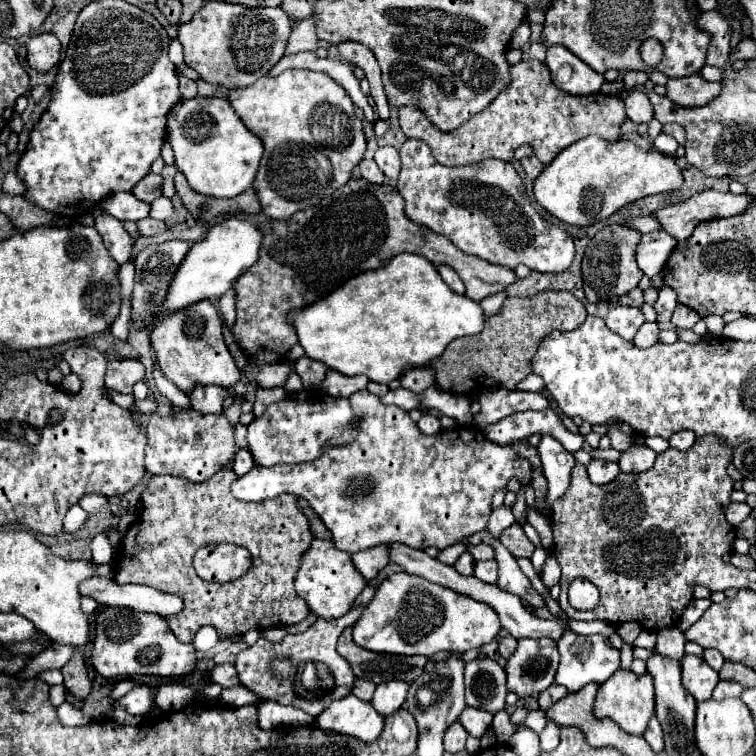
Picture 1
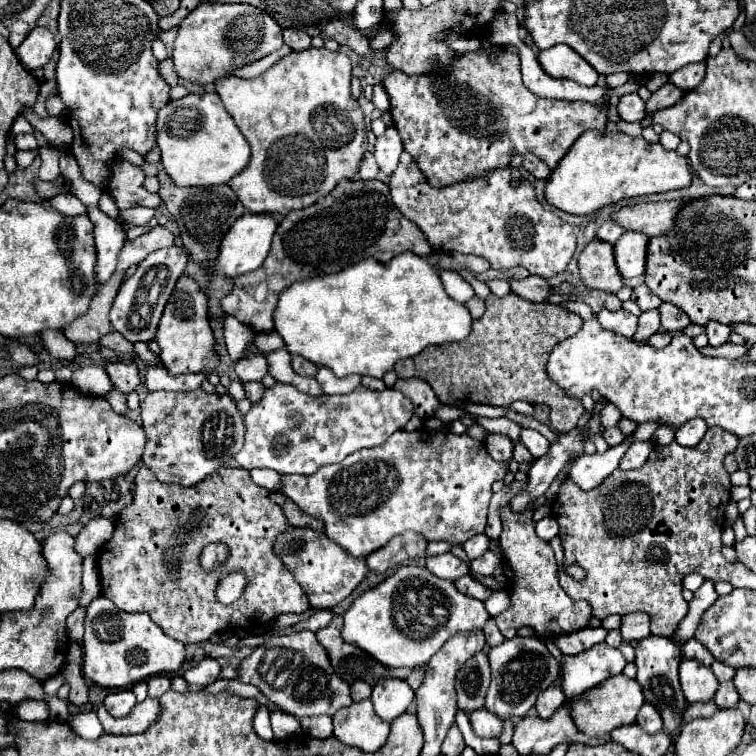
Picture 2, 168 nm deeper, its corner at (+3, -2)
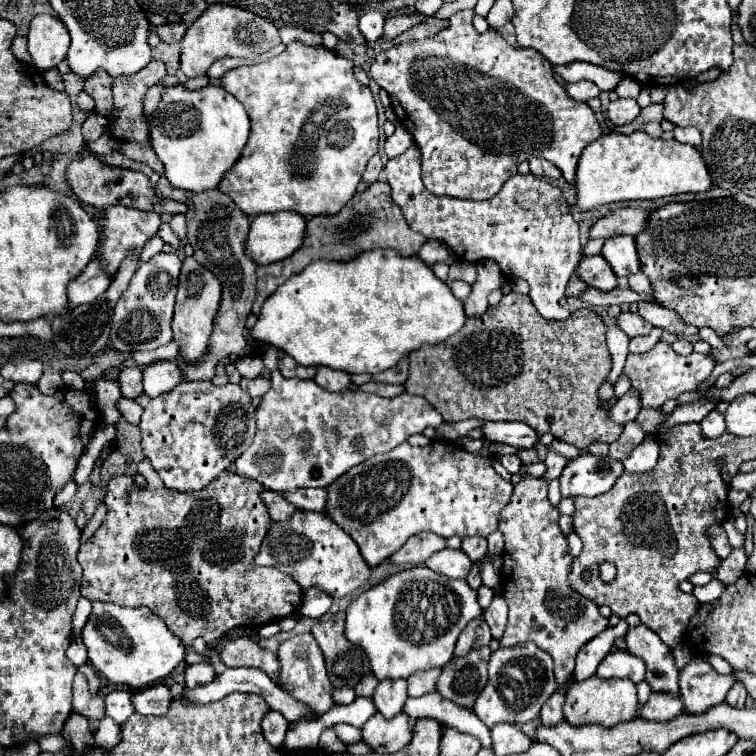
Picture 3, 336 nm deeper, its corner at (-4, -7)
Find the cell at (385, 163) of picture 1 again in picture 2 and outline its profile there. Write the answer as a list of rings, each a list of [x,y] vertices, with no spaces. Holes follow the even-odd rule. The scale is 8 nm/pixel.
[[[388,126],[386,132],[376,138],[376,144],[374,144],[374,158],[378,162],[378,168],[384,172],[384,174],[392,174],[398,166],[398,158],[402,154],[402,140],[396,132],[394,126]]]

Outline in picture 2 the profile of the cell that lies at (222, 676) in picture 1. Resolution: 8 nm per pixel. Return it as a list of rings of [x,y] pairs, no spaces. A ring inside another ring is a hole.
[[[204,658],[198,666],[184,672],[184,678],[196,686],[208,686],[220,678],[222,666],[214,658]]]

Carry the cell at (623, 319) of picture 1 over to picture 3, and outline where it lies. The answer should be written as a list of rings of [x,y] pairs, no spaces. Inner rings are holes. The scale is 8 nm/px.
[[[631,311],[621,313],[621,315],[617,317],[617,323],[619,323],[621,331],[625,331],[629,337],[647,335],[647,333],[653,329],[653,325],[649,325],[645,319],[641,319],[637,313],[631,313]]]

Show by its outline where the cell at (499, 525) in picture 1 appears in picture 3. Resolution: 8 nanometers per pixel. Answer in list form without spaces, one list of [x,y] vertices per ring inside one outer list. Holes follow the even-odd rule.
[[[629,389],[617,403],[611,405],[611,419],[619,425],[625,425],[627,421],[633,421],[639,411],[641,403],[637,403],[637,395],[633,395],[633,389]]]

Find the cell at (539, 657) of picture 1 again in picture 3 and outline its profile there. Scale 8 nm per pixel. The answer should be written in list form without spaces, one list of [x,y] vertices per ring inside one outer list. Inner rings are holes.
[[[523,643],[517,647],[499,647],[489,659],[489,679],[481,695],[473,703],[473,713],[491,729],[497,723],[523,725],[539,717],[541,705],[557,689],[553,675],[553,659],[541,651],[535,643]]]

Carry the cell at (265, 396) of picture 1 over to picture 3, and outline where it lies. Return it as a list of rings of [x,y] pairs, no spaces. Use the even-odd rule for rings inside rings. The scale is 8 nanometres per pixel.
[[[259,377],[259,379],[241,379],[239,381],[239,385],[241,385],[241,389],[243,391],[247,391],[251,397],[263,397],[265,393],[267,393],[267,389],[269,389],[269,379],[265,379],[265,377]]]

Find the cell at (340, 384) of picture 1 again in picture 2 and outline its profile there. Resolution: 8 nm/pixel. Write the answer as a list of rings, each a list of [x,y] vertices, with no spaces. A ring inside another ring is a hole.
[[[320,368],[316,374],[316,380],[324,394],[350,394],[356,386],[360,386],[360,376],[348,376],[348,378],[336,378],[330,368]]]

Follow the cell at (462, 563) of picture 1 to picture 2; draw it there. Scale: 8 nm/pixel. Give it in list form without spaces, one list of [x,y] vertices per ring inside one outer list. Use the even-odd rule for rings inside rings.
[[[450,552],[434,556],[434,558],[426,558],[426,568],[430,572],[434,572],[434,576],[448,578],[448,580],[456,580],[456,578],[468,574],[468,570],[470,570],[466,562],[462,562],[460,558],[452,556]]]

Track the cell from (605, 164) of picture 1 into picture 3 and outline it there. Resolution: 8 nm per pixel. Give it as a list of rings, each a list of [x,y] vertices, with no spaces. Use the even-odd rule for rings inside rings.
[[[643,131],[631,135],[607,133],[585,147],[577,167],[577,207],[589,211],[615,201],[659,199],[677,193],[703,193],[711,189],[711,175],[701,153],[675,139],[653,139]]]

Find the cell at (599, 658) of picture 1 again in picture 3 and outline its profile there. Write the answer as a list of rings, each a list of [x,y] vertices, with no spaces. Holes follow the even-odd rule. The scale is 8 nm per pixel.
[[[611,651],[599,665],[597,675],[603,679],[627,677],[633,683],[641,683],[645,679],[645,663],[627,651]]]

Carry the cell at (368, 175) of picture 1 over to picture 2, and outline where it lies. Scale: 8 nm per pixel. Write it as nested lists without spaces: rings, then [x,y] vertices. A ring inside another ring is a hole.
[[[366,152],[366,154],[364,154],[358,174],[360,174],[362,180],[374,180],[374,178],[376,178],[376,174],[378,174],[378,164],[376,164],[372,152]]]

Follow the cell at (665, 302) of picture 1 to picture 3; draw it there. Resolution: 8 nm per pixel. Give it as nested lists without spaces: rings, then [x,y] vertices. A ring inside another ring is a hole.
[[[653,329],[649,335],[645,337],[633,337],[631,343],[629,343],[629,351],[631,353],[645,353],[649,351],[653,345],[657,345],[657,341],[661,339],[661,329]]]

